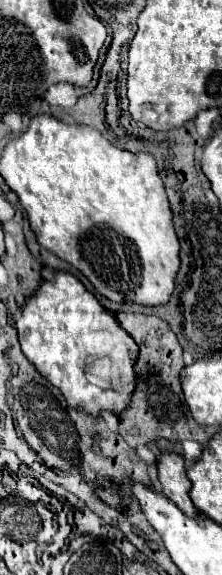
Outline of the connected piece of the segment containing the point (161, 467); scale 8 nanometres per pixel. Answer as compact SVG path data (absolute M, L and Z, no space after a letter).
M165 452L165 454L161 454L161 458L157 462L157 470L159 470L159 486L161 486L163 494L173 504L177 504L185 516L197 518L199 512L189 498L191 482L187 478L185 460L173 452Z

